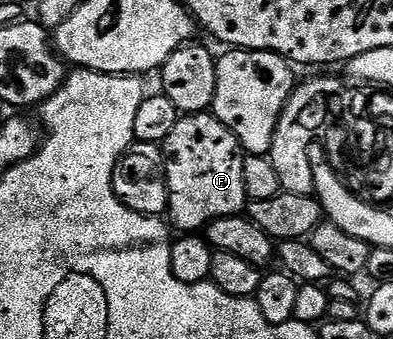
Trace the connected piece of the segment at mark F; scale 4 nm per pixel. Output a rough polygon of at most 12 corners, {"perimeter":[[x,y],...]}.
{"perimeter":[[209,111],[164,141],[168,220],[197,233],[247,207],[242,143]]}

